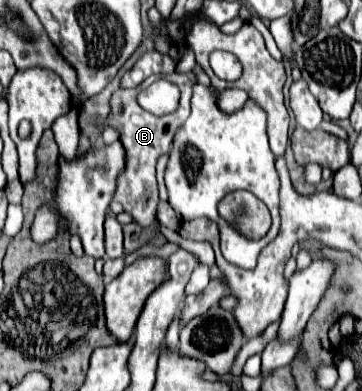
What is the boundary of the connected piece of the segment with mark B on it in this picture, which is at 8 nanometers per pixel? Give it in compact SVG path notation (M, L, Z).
M170 73L170 75L158 75L158 79L168 79L170 83L176 83L180 87L180 105L174 113L164 115L164 117L156 117L148 111L144 111L138 101L136 95L144 89L144 85L149 85L149 78L135 89L118 89L112 99L110 99L110 111L112 111L112 119L110 125L116 127L120 131L120 139L124 143L126 155L128 155L128 167L124 169L124 173L118 179L118 189L114 199L122 203L124 211L128 211L134 221L142 227L152 225L152 221L156 219L156 205L158 205L158 187L156 187L156 161L160 155L170 153L170 145L172 145L172 135L176 133L176 129L184 123L184 119L188 119L190 115L190 95L192 95L192 83L196 83L194 73Z

